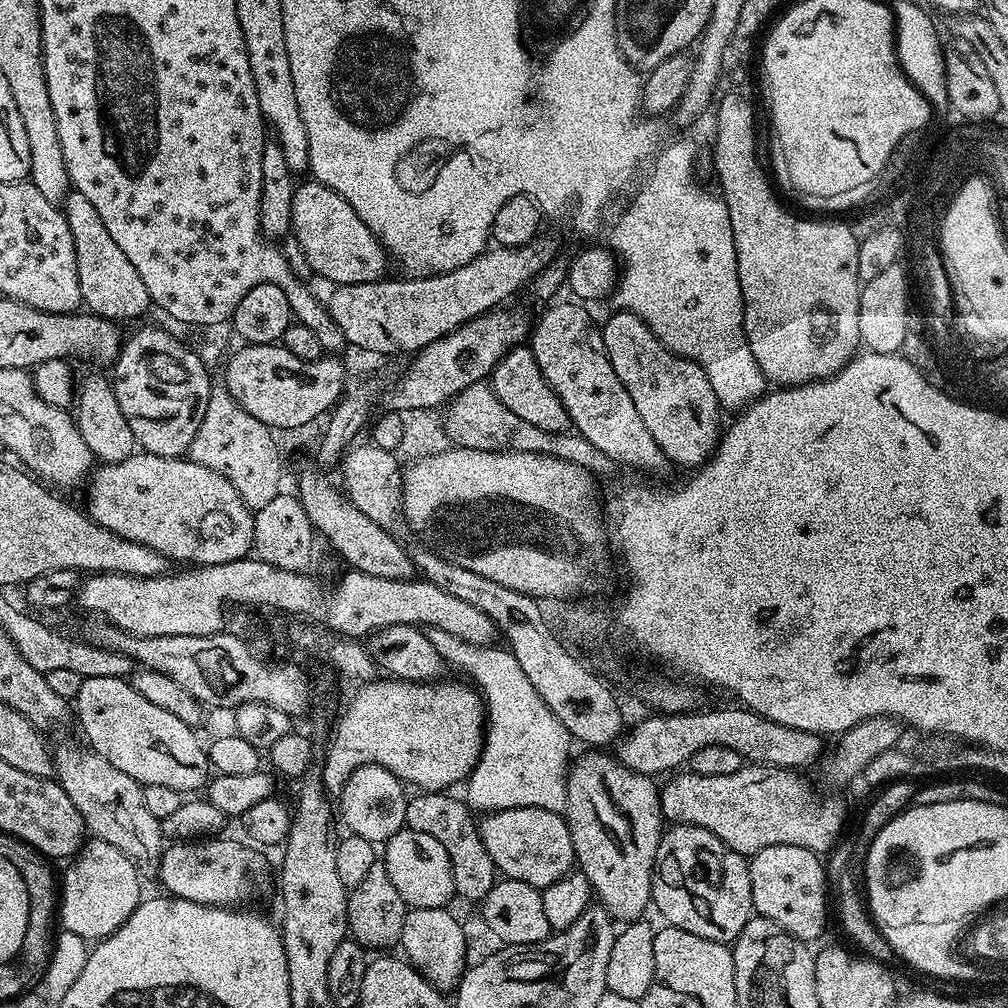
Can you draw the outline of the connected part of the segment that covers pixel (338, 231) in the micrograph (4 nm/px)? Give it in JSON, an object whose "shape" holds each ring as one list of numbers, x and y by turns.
{"shape":[[308,178,308,181,297,183,294,190,294,206,292,207,292,231,291,235,296,237,301,246,301,250,308,256,309,266,313,273,324,280,329,280,329,285,339,286,341,284,361,284,362,282,374,282,375,280,385,279,384,272,390,265,390,257,380,244,378,237,358,218,354,206,342,198,330,186,320,184,314,178]]}

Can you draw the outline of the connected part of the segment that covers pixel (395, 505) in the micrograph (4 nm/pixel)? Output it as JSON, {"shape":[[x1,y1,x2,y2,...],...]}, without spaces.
{"shape":[[373,442,357,443,344,453,338,475,344,479,342,491,348,500,370,522,378,522,386,531,396,534,402,528,402,464,396,461,397,453,379,448]]}

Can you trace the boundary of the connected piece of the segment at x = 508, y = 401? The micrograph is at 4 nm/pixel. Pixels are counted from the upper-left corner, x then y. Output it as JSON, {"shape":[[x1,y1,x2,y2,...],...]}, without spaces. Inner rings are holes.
{"shape":[[521,346,509,350,493,369,490,387,498,398,498,402,502,402,502,406,506,406,506,410,518,414,518,418,522,418,522,422,530,422,530,426,538,426,538,430,543,432,557,434,563,433,569,427,568,412,562,406,558,394,554,394,554,390,546,382,531,347]]}

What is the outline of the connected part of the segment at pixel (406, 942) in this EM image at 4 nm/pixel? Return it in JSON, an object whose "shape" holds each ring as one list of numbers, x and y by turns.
{"shape":[[447,907,411,909,404,919,399,942,408,963,445,994,451,993,464,975,464,955,468,952,464,928,448,911]]}

